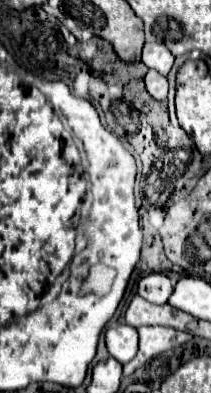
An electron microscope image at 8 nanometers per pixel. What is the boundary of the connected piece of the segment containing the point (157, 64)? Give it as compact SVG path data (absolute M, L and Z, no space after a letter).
M145 44L143 48L143 64L147 68L157 70L159 74L167 76L173 66L173 54L163 44Z

